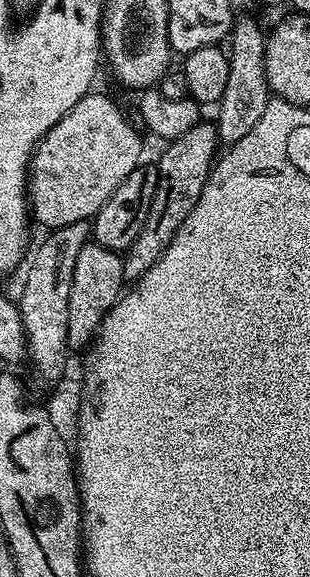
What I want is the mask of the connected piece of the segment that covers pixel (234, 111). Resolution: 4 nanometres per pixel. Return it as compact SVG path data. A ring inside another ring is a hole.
M238 17L234 21L232 30L227 39L227 53L229 55L229 71L227 72L227 88L223 88L221 101L216 103L217 137L226 147L233 146L263 117L263 111L267 109L271 97L271 91L267 84L267 72L265 71L265 40L267 34L257 27L253 18Z

